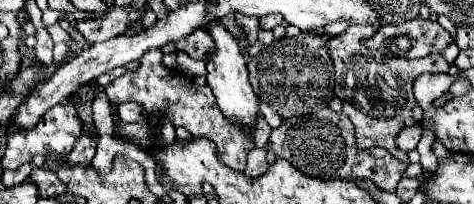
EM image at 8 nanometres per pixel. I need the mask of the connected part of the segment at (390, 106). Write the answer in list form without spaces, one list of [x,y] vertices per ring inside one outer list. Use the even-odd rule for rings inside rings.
[[[379,26],[349,28],[345,34],[329,40],[329,56],[335,64],[335,96],[343,100],[343,112],[355,124],[355,138],[361,150],[381,146],[387,148],[387,152],[391,152],[401,162],[407,162],[407,152],[397,148],[395,138],[403,128],[421,122],[421,108],[413,98],[411,84],[423,72],[449,72],[451,64],[441,54],[429,54],[411,62],[387,62],[387,66],[371,66],[375,50],[369,50],[365,46],[365,40],[371,38],[377,28]]]

